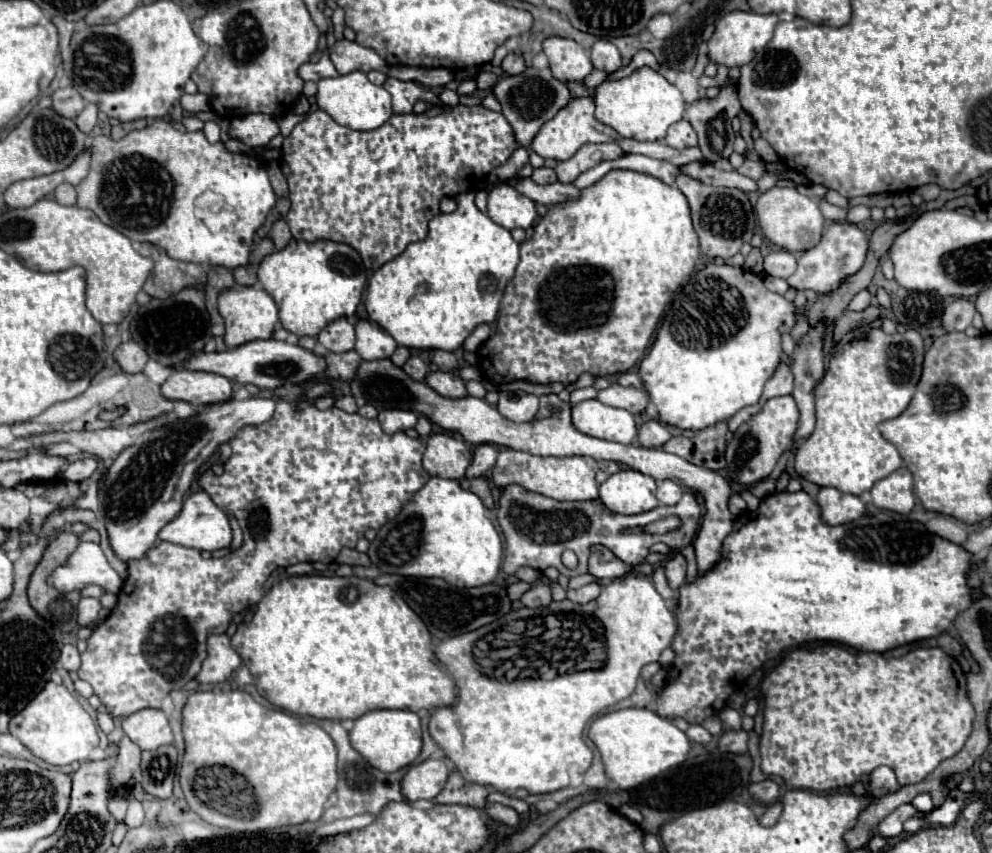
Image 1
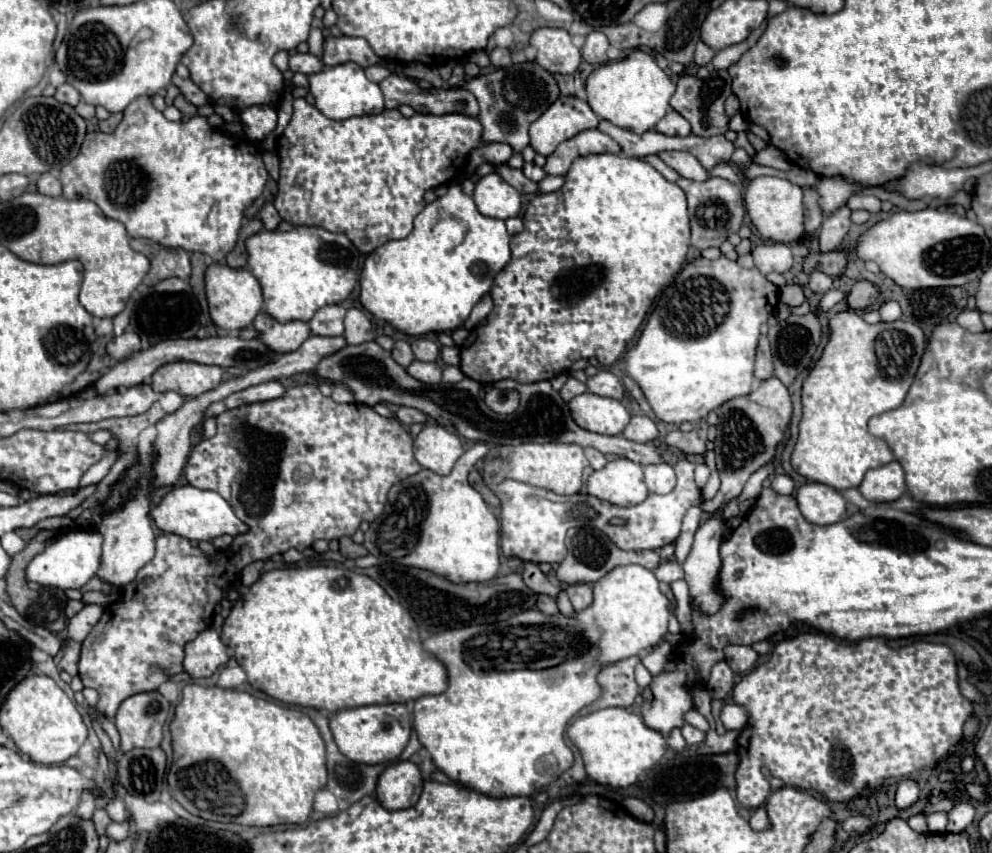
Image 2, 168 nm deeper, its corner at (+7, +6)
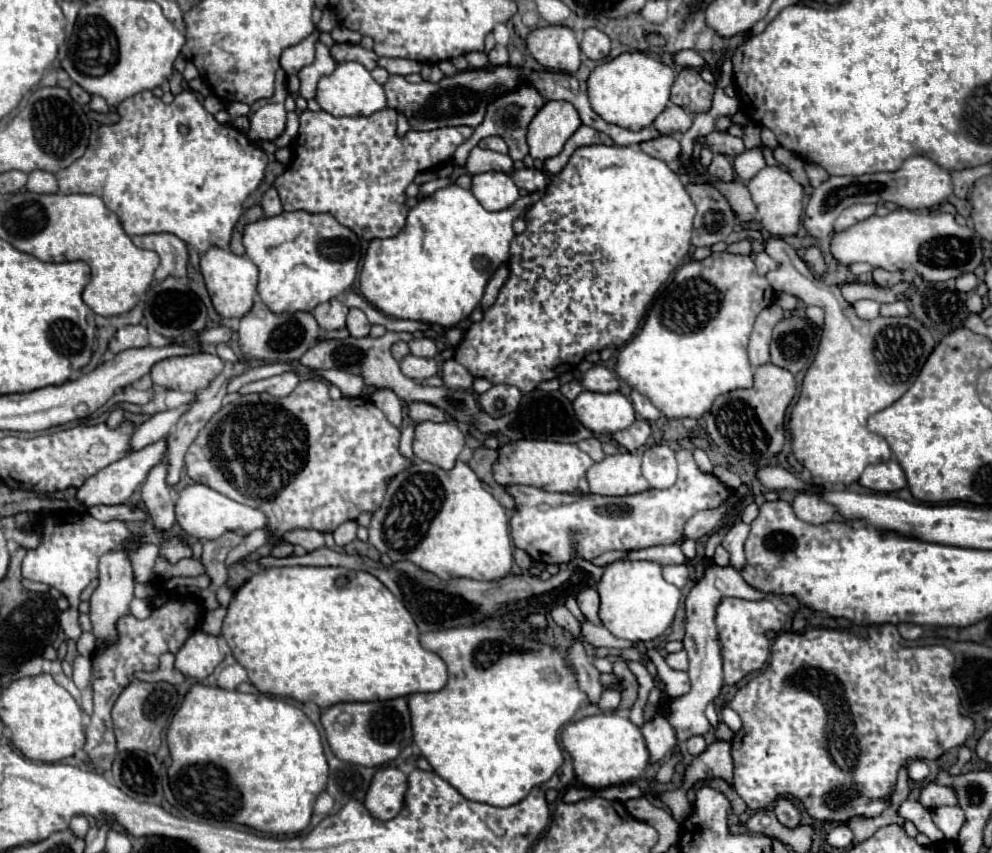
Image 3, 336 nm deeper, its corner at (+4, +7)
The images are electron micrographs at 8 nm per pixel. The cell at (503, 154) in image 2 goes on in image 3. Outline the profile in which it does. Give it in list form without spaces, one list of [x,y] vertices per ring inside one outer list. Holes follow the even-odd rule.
[[[490,136],[486,140],[482,140],[482,146],[486,146],[488,150],[494,150],[494,152],[500,152],[500,154],[506,154],[508,148],[504,144],[504,140],[500,136]]]

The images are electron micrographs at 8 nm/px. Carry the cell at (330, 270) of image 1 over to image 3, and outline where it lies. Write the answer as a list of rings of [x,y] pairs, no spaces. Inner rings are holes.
[[[306,210],[282,212],[272,218],[260,218],[244,228],[246,256],[258,266],[258,296],[274,312],[310,312],[330,298],[342,296],[354,282],[360,240],[330,214],[312,214]]]

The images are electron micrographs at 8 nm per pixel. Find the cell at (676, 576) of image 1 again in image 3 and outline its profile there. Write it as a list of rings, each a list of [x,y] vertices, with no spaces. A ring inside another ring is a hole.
[[[678,564],[678,566],[664,566],[664,578],[678,586],[678,588],[684,588],[688,584],[688,568],[684,564]]]

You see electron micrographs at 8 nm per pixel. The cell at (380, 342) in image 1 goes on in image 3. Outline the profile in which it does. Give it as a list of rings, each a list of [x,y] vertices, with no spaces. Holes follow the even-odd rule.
[[[350,308],[346,326],[350,330],[350,336],[354,336],[354,338],[368,336],[368,332],[370,332],[370,322],[368,322],[366,314],[362,310],[358,310],[358,308]]]

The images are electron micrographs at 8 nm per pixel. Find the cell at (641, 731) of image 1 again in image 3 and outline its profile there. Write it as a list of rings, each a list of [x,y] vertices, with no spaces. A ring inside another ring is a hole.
[[[598,714],[570,722],[560,738],[564,750],[572,756],[576,778],[592,790],[604,790],[636,780],[648,766],[648,750],[640,728],[618,714]]]

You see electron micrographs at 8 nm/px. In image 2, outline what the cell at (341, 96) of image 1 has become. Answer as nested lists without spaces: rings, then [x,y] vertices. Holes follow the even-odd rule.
[[[343,63],[343,65],[335,65],[335,67],[325,67],[323,71],[309,75],[309,91],[315,97],[315,107],[325,117],[331,117],[335,121],[383,111],[383,93],[379,89],[379,85],[369,81],[357,63]]]

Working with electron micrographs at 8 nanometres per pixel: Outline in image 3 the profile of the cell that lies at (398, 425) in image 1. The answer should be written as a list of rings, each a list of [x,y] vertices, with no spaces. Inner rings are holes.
[[[412,402],[408,404],[408,414],[414,422],[424,422],[424,420],[432,420],[432,422],[446,422],[446,414],[440,408],[434,408],[432,404],[426,402]]]

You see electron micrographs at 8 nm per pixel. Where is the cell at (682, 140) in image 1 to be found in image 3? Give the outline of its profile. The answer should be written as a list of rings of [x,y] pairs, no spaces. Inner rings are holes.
[[[668,104],[664,112],[654,120],[654,126],[660,134],[680,136],[692,126],[692,116],[684,108],[678,108],[676,104]]]

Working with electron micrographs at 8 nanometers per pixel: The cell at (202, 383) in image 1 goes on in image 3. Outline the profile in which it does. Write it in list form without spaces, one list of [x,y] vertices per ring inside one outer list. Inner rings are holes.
[[[196,352],[186,356],[166,358],[152,366],[150,378],[154,384],[194,394],[206,388],[224,368],[224,362],[210,352]]]

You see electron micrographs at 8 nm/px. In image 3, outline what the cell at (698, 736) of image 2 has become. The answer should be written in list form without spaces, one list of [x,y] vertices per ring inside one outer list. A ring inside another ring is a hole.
[[[692,736],[688,742],[686,742],[686,750],[692,754],[692,756],[698,756],[706,750],[706,740],[702,736]]]

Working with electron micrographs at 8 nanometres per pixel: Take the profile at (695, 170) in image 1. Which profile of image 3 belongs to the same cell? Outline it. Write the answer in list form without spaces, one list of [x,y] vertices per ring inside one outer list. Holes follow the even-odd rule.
[[[658,136],[646,142],[640,142],[638,148],[652,158],[660,158],[664,162],[672,162],[680,154],[680,140],[672,136]]]

